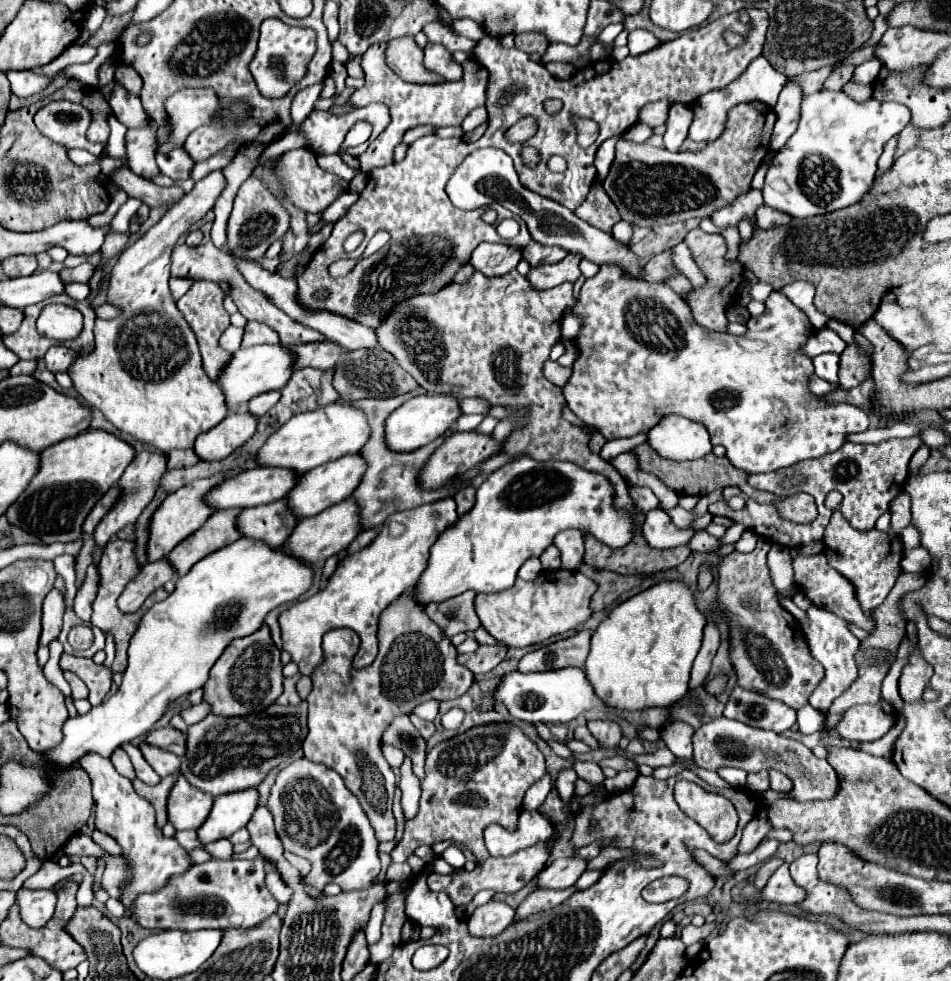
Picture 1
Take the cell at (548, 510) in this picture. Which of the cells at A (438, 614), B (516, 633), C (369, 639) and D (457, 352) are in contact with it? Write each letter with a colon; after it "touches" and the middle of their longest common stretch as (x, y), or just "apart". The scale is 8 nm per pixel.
A: touches (452, 597)
B: touches (498, 591)
C: touches (428, 553)
D: touches (585, 469)

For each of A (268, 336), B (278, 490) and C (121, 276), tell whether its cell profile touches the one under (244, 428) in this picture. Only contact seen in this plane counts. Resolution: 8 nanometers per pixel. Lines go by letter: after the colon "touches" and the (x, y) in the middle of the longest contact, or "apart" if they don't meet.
A: apart
B: apart
C: touches (209, 429)

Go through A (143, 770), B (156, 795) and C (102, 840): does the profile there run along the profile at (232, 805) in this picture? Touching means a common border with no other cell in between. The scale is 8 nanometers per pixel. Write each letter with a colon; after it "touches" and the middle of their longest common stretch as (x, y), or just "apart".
A: apart
B: apart
C: apart

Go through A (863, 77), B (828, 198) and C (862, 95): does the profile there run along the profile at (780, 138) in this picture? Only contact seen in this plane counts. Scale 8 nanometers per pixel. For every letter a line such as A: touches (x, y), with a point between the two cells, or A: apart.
A: apart
B: touches (797, 124)
C: apart

